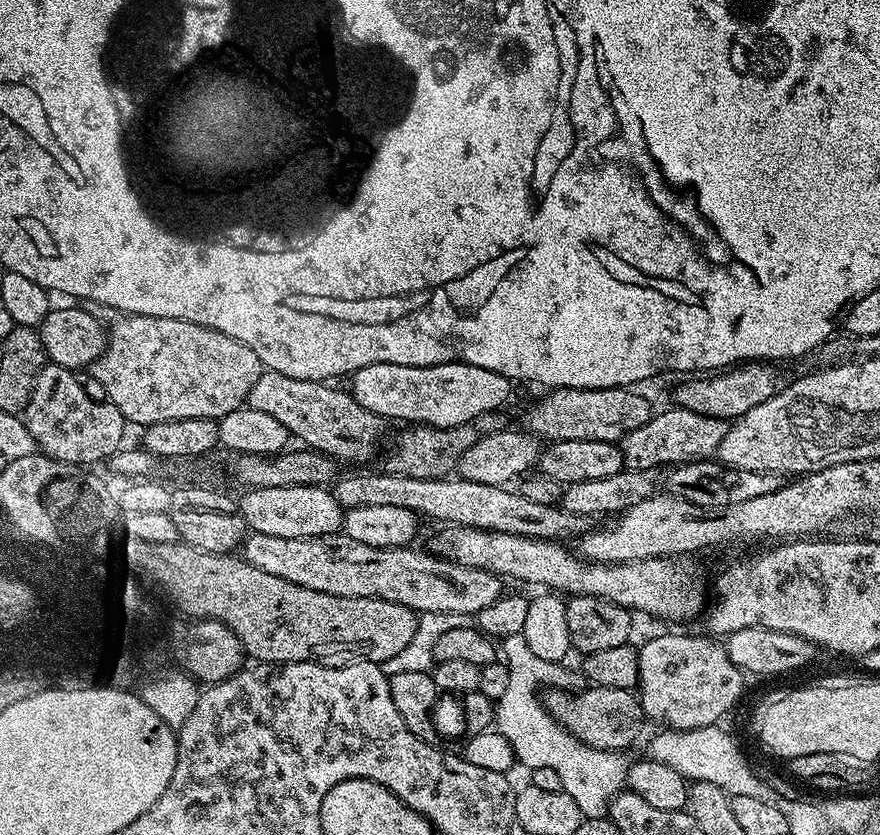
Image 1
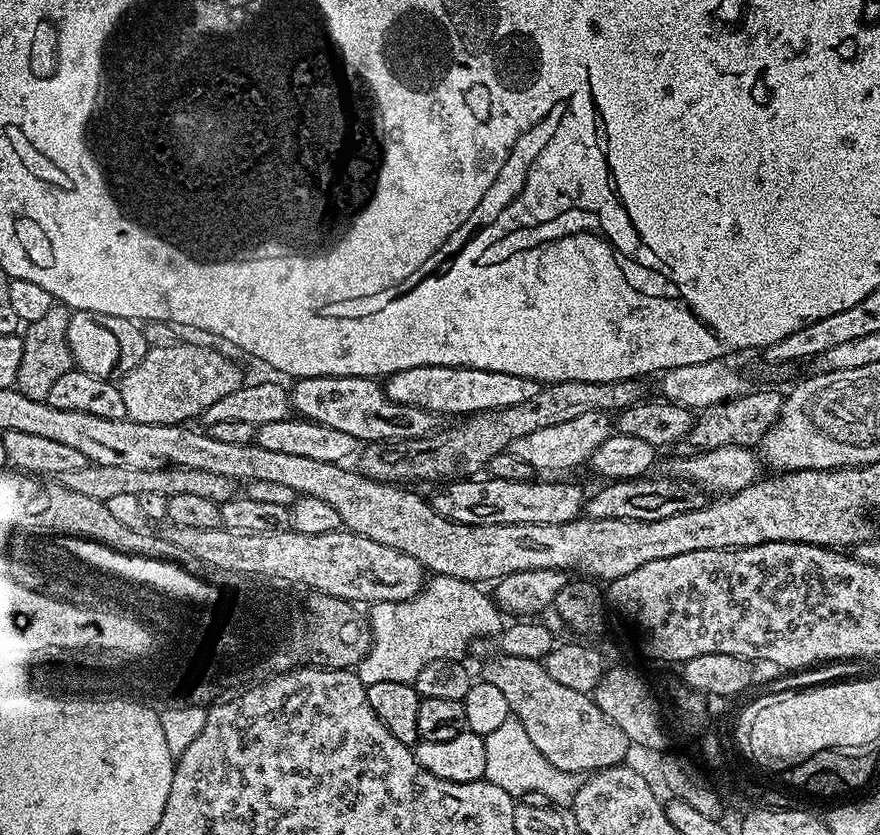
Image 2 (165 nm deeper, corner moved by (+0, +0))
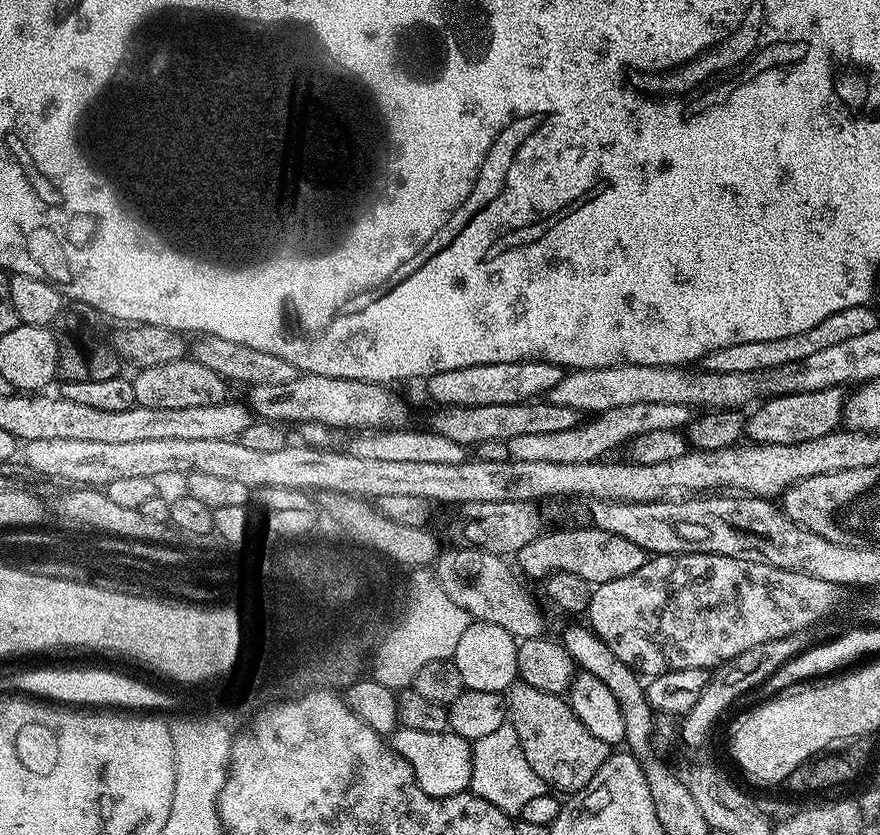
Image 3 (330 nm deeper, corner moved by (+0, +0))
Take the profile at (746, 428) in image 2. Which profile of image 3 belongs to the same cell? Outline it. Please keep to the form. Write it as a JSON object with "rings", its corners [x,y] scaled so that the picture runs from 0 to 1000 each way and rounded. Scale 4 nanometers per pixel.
{"rings":[[[958,463],[924,469],[891,469],[856,491],[848,503],[848,522],[857,532],[906,532],[934,525],[956,511],[961,471]]]}

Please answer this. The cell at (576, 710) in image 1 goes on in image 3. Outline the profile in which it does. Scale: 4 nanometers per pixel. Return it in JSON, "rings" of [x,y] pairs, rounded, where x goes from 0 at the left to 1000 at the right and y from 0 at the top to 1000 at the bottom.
{"rings":[[[586,817],[575,829],[575,853],[589,879],[593,903],[598,903],[598,913],[602,913],[602,922],[607,922],[624,945],[633,944],[640,951],[660,949],[670,932],[680,927],[684,913],[692,908],[693,892],[684,889],[684,884],[675,884],[670,874],[661,869],[640,832],[631,834]]]}

